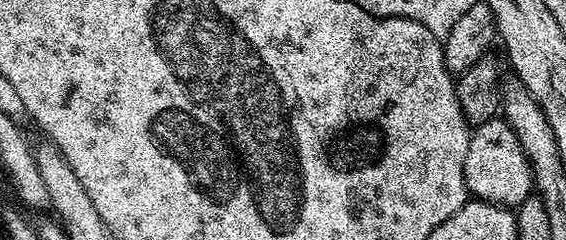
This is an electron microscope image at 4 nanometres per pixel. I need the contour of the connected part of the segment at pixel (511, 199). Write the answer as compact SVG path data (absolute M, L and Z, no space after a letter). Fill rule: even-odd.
M495 116L492 120L473 127L468 144L468 156L464 156L464 180L467 191L479 202L495 202L497 206L517 208L525 198L531 197L534 177L530 175L530 161L522 151L516 132L501 117Z

